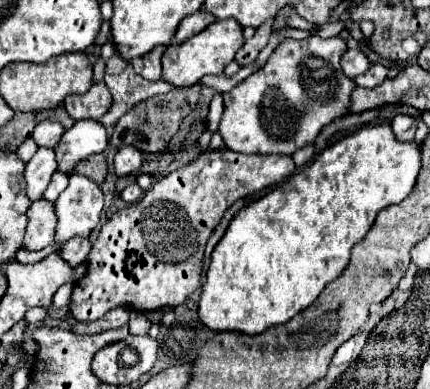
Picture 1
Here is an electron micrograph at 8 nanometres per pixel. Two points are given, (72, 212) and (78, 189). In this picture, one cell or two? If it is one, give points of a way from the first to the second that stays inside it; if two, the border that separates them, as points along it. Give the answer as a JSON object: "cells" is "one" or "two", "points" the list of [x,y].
{"cells":"one","points":[[65,203]]}

